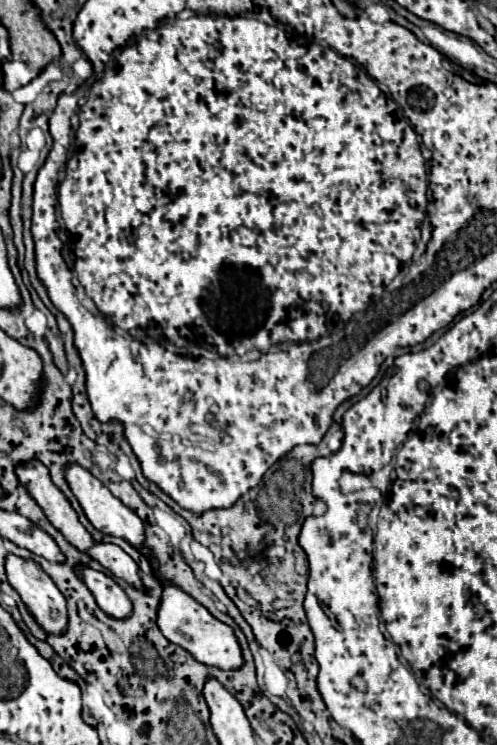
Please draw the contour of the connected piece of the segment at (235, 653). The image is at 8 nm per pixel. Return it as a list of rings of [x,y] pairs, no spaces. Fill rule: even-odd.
[[[162,581],[158,627],[168,641],[172,641],[174,645],[180,645],[190,655],[194,655],[196,661],[200,661],[204,665],[214,665],[220,669],[242,667],[242,651],[240,651],[240,645],[238,645],[232,629],[228,625],[220,623],[218,619],[214,619],[206,607],[202,607],[198,601],[194,601],[188,593],[184,593],[172,581]]]

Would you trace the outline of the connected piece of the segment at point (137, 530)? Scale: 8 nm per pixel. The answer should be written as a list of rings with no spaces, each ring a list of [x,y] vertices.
[[[66,463],[66,465],[64,465],[64,479],[66,479],[68,487],[72,489],[74,497],[78,499],[80,507],[84,509],[88,521],[90,521],[100,533],[104,533],[104,535],[122,537],[124,541],[128,541],[140,555],[144,555],[144,557],[150,561],[150,567],[152,567],[154,575],[158,577],[158,561],[154,559],[152,551],[150,551],[148,545],[146,545],[146,535],[144,535],[146,531],[144,531],[142,519],[140,519],[132,509],[128,509],[120,499],[116,499],[116,497],[114,497],[90,471],[86,471],[84,467],[74,465],[74,463]]]

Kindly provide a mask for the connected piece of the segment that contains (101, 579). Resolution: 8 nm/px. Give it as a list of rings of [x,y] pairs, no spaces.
[[[76,565],[74,571],[80,577],[80,581],[84,581],[84,585],[90,589],[98,607],[104,613],[108,613],[110,617],[116,617],[116,619],[126,619],[132,613],[130,599],[126,597],[124,589],[112,577],[100,573],[92,567],[86,567],[86,565]]]

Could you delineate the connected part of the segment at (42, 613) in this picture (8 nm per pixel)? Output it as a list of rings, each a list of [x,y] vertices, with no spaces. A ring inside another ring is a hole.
[[[16,555],[6,557],[6,575],[8,583],[18,591],[24,605],[28,607],[30,615],[36,619],[36,623],[48,633],[48,635],[60,635],[68,631],[68,611],[66,611],[66,599],[54,585],[54,581],[42,571],[42,567],[32,559],[22,559]]]

